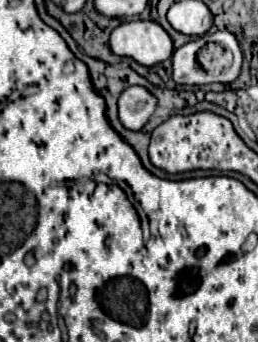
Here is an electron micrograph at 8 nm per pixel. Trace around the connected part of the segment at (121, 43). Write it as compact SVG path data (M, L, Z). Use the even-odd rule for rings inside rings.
M125 21L111 33L115 55L133 57L137 63L153 67L171 59L175 47L169 33L157 21Z

